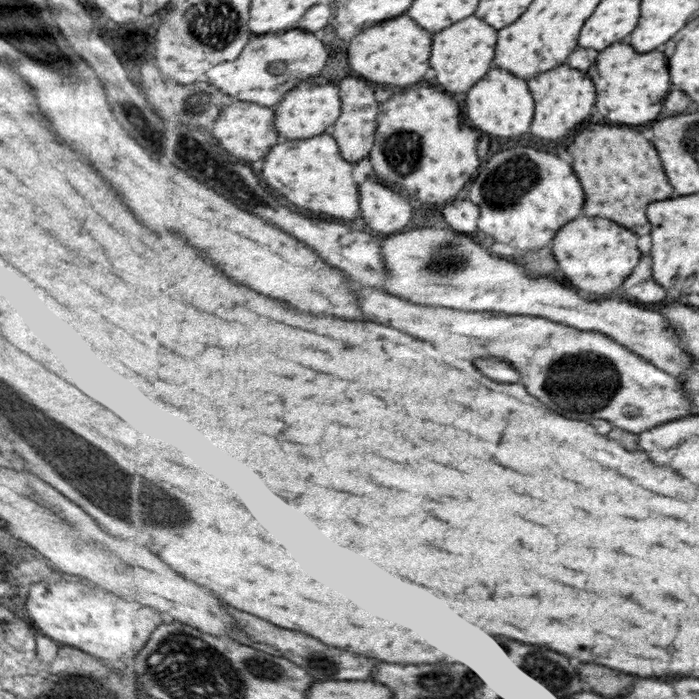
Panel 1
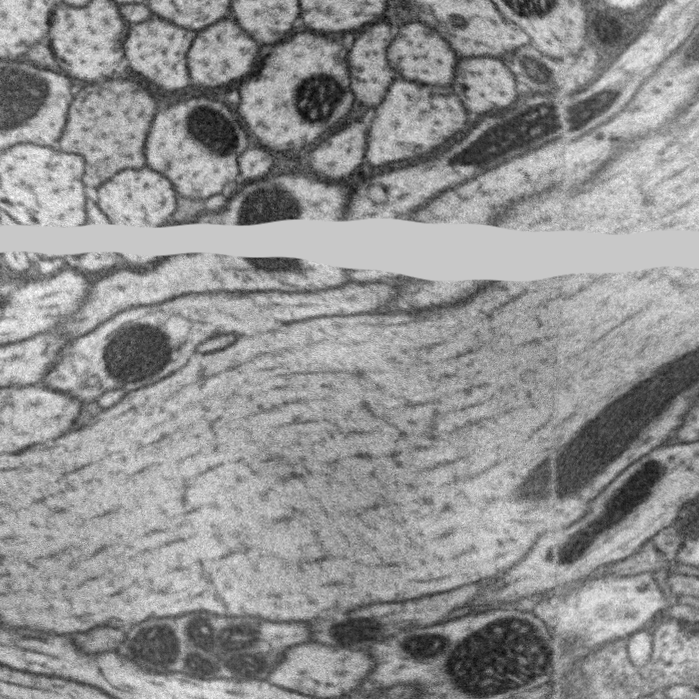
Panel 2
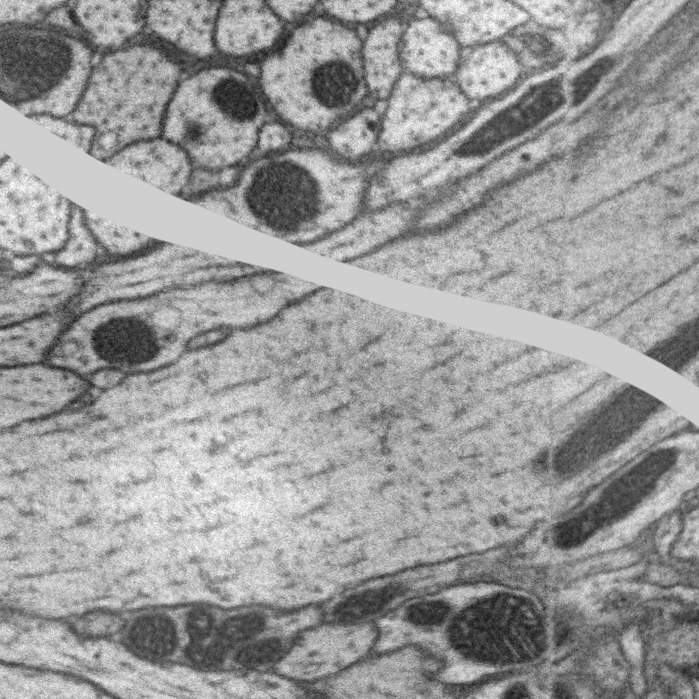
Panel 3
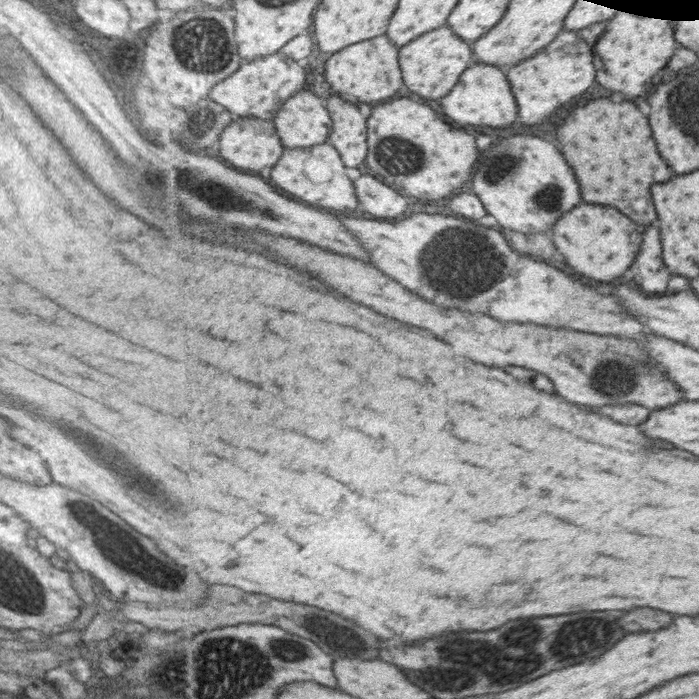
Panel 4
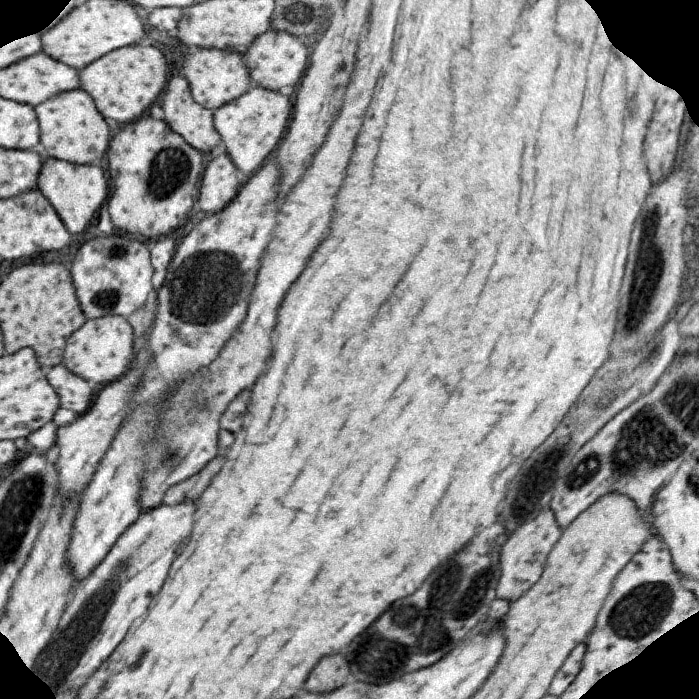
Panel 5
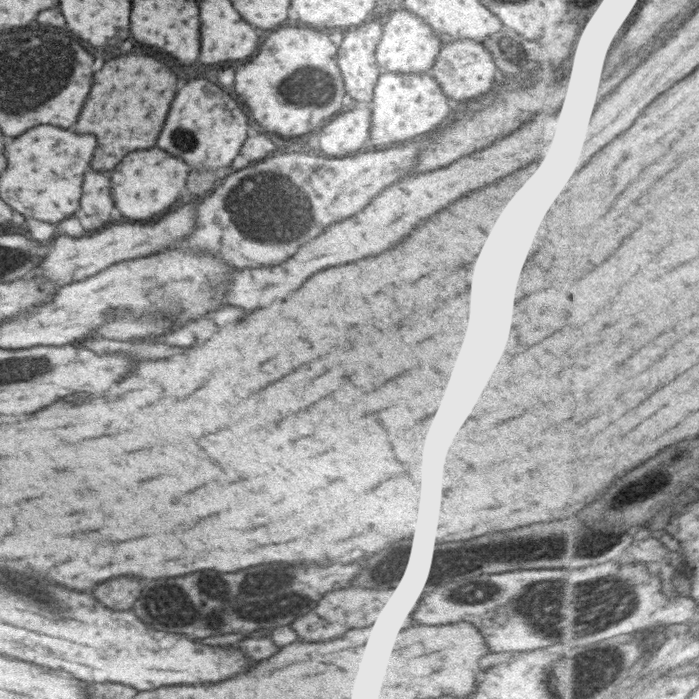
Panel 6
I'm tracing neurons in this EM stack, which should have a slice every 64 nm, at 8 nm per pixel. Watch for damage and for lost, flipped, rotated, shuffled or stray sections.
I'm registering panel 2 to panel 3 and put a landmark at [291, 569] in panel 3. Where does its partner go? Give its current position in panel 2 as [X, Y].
[293, 575]

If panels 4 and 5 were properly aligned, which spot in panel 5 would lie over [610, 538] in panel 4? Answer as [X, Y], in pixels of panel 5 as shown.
[285, 587]

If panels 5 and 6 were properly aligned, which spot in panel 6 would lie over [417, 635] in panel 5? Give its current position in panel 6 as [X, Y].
[205, 609]

